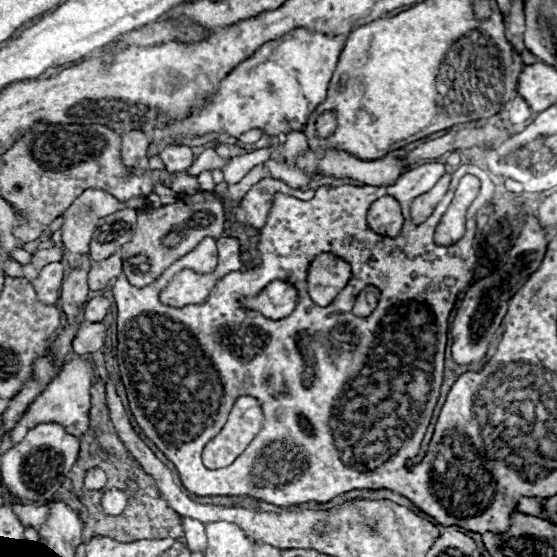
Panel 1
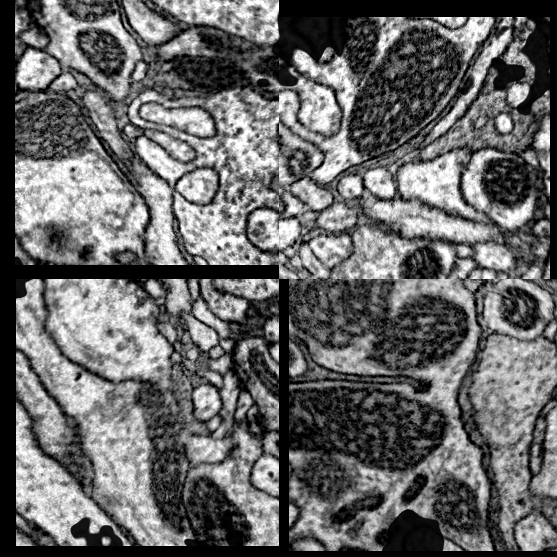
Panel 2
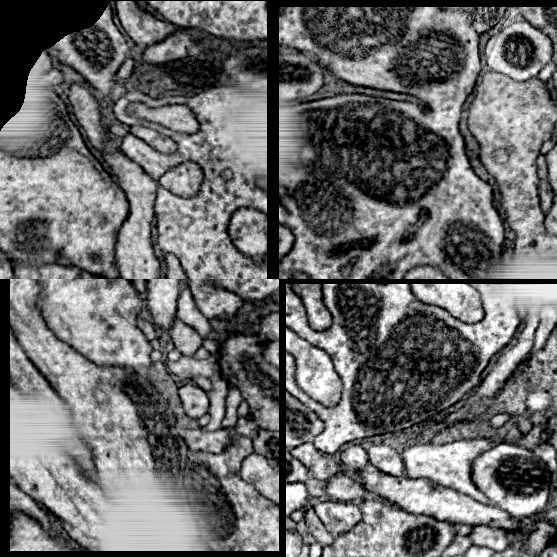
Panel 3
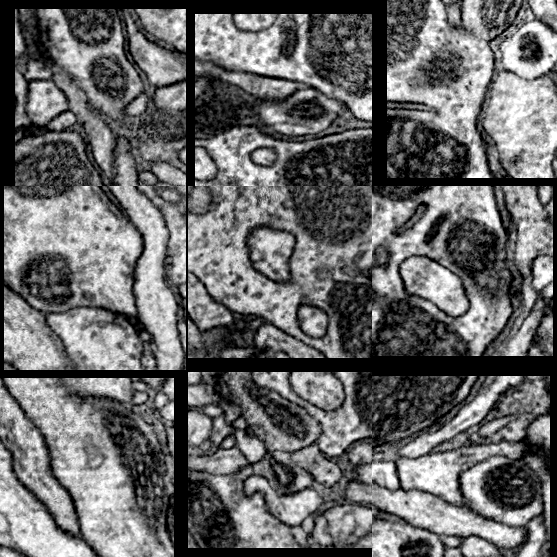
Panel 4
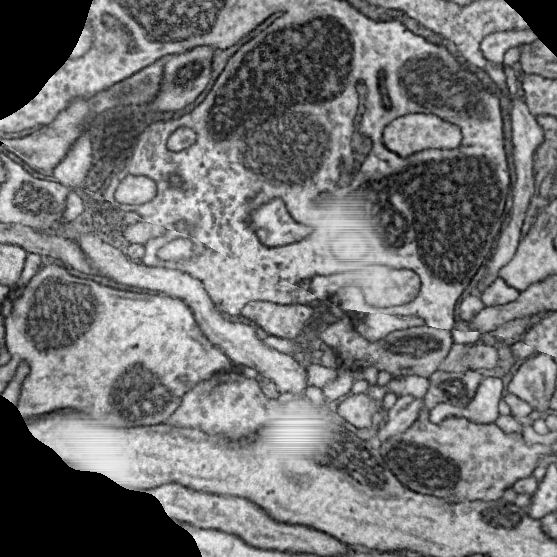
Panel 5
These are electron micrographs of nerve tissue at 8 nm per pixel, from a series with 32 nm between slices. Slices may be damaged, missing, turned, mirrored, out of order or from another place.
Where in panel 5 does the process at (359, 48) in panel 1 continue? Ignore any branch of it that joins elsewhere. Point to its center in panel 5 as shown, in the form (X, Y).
(122, 358)

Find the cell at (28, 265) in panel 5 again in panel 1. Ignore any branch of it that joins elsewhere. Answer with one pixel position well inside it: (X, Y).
(518, 111)

